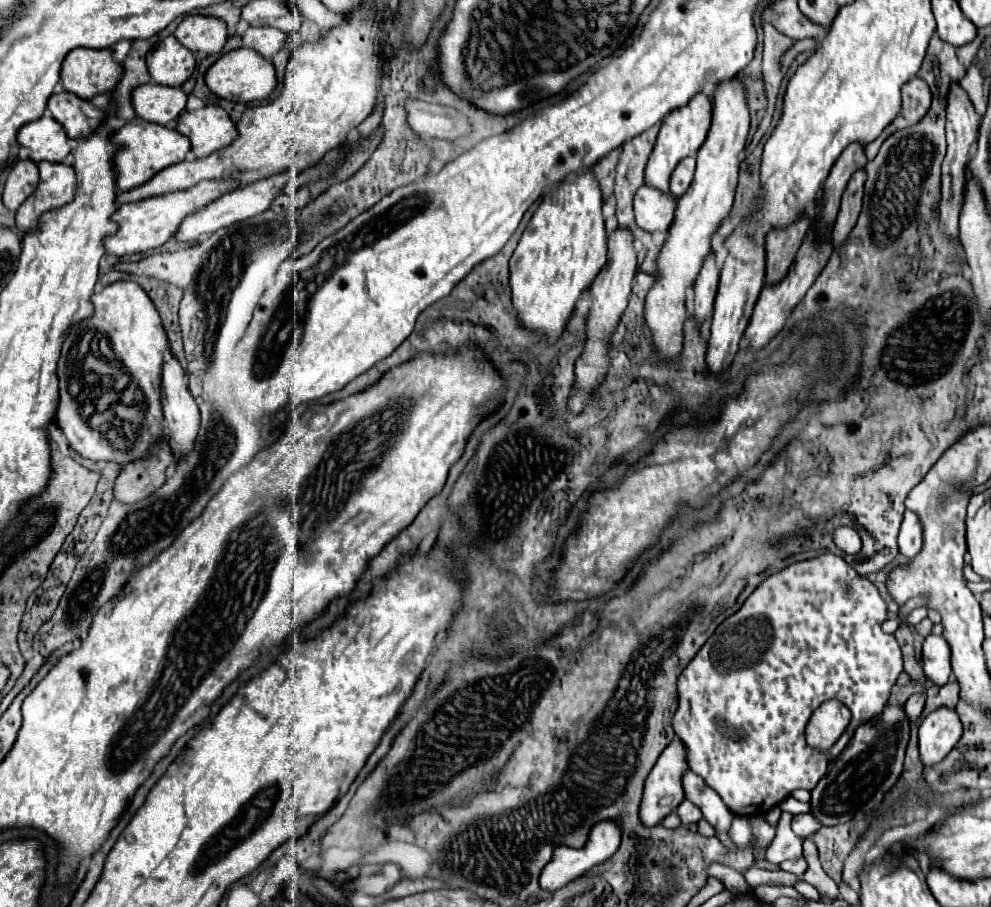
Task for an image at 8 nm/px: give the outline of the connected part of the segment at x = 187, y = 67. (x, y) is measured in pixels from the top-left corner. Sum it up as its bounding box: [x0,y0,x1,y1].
[146,35,196,87]

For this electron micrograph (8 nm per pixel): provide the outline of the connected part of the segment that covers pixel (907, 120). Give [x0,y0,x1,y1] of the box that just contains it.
[864,77,932,159]

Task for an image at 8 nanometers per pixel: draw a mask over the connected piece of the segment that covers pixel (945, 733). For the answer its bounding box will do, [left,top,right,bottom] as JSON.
[918,707,962,767]

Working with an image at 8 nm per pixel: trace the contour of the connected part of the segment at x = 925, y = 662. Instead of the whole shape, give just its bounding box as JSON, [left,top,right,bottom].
[922,635,950,685]

